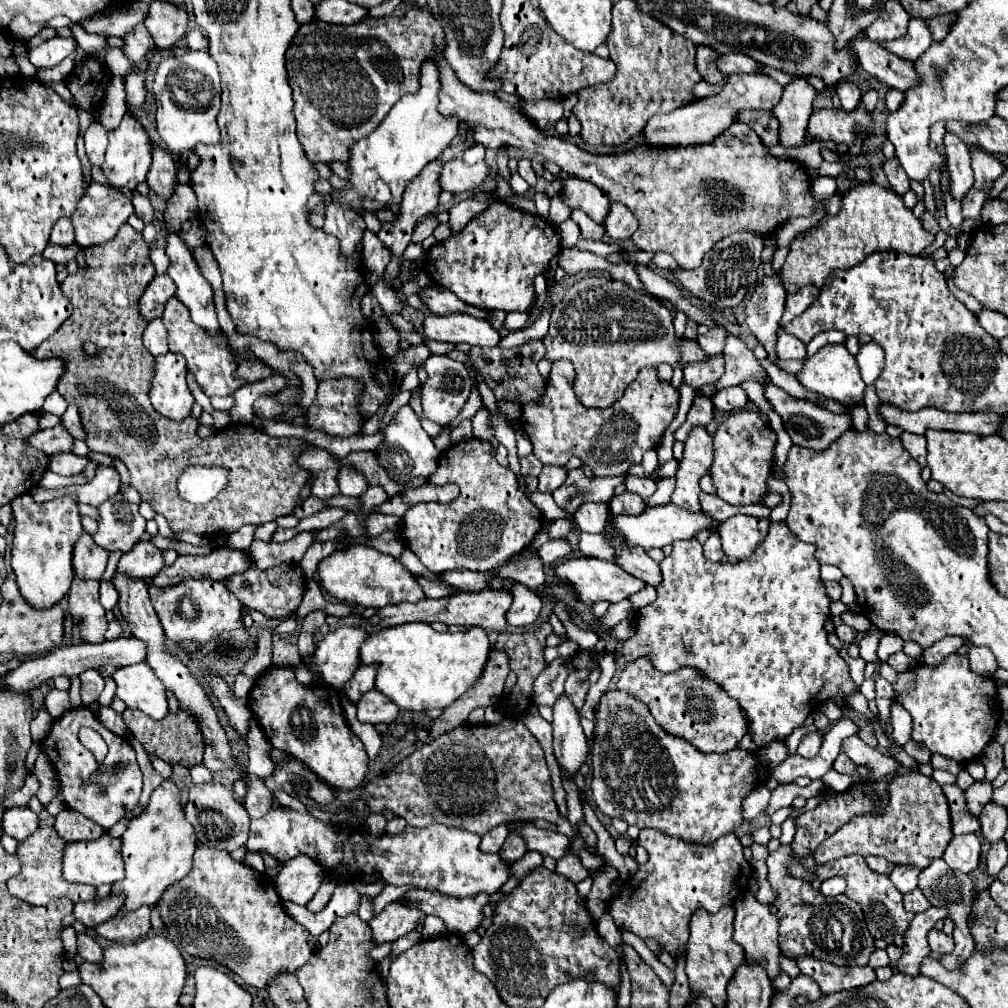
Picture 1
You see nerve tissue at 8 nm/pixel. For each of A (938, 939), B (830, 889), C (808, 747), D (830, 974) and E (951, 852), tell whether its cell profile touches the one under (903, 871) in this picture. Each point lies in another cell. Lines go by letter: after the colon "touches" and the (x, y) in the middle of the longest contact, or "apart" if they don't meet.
A: apart
B: apart
C: apart
D: apart
E: apart

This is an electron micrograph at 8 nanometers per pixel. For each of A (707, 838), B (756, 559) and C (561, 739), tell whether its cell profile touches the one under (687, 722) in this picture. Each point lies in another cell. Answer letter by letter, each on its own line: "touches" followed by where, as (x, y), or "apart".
A: touches (668, 732)
B: touches (703, 675)
C: apart

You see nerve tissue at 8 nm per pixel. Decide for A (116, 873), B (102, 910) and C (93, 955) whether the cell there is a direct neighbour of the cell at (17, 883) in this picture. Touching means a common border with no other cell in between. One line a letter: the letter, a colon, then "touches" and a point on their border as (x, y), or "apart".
A: touches (69, 880)
B: touches (84, 901)
C: apart

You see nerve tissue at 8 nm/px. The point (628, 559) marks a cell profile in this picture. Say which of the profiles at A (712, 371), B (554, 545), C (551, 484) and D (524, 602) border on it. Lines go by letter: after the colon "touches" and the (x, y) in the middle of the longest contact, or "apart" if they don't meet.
A: apart
B: apart
C: apart
D: apart

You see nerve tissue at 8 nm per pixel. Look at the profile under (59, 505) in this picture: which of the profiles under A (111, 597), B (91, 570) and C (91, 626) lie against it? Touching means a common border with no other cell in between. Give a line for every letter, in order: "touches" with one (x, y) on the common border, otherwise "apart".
A: apart
B: touches (72, 553)
C: touches (70, 585)

